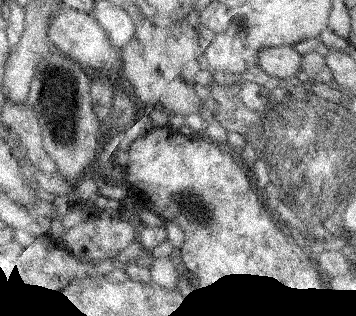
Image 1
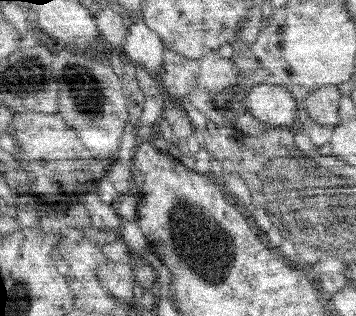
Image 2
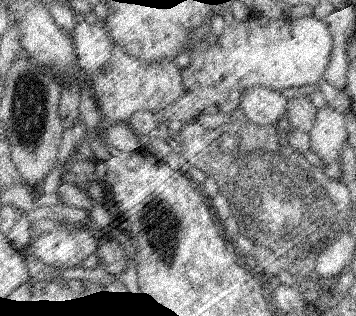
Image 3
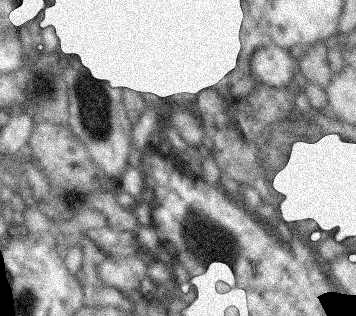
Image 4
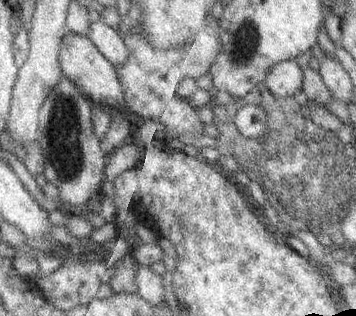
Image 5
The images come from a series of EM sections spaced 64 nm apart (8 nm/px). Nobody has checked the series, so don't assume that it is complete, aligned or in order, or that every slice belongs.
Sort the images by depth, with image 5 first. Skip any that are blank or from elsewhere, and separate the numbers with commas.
5, 1, 3, 4, 2

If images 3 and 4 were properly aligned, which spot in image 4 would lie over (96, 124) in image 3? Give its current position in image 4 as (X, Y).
(161, 114)

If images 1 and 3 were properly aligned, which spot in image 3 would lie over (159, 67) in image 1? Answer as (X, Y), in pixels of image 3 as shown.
(125, 94)

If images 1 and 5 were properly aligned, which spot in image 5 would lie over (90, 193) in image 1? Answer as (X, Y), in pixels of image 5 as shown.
(77, 235)

